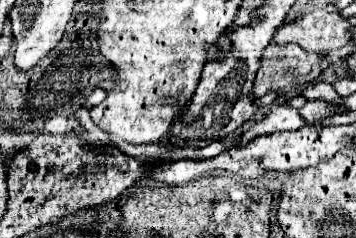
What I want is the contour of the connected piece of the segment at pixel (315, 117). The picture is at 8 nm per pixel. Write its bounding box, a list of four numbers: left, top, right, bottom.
[300,100,336,128]

